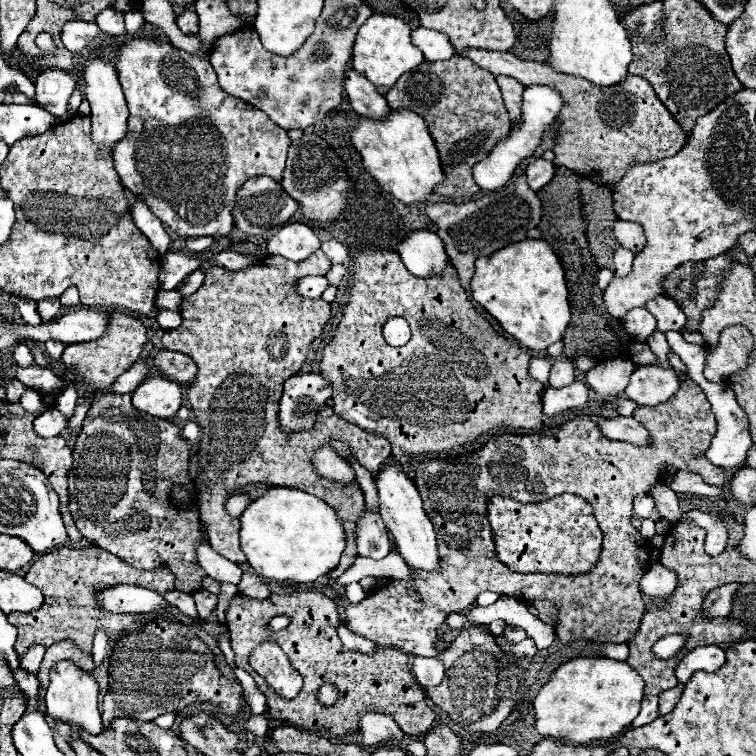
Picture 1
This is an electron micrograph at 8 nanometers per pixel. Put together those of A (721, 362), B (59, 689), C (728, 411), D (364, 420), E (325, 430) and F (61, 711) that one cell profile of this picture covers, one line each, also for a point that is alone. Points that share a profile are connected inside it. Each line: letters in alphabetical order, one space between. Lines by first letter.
A
B F
C
D
E

